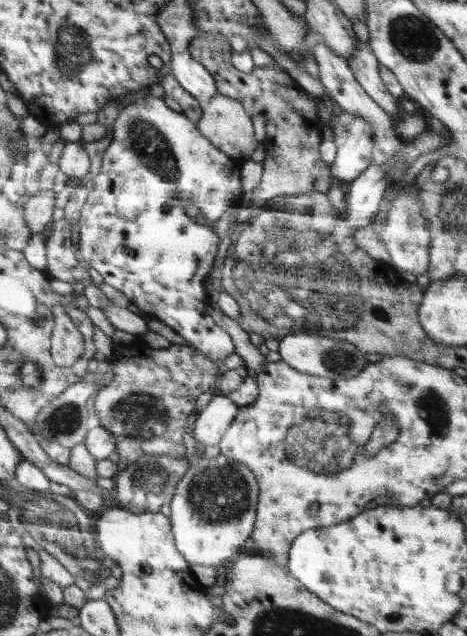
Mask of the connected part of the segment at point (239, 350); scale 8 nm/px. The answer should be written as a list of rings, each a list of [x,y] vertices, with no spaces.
[[[209,302],[208,313],[215,324],[233,339],[234,351],[243,359],[247,369],[259,369],[259,367],[267,364],[266,357],[260,352],[259,347],[250,342],[248,330],[244,326],[235,319],[228,317],[218,307],[217,303]]]

